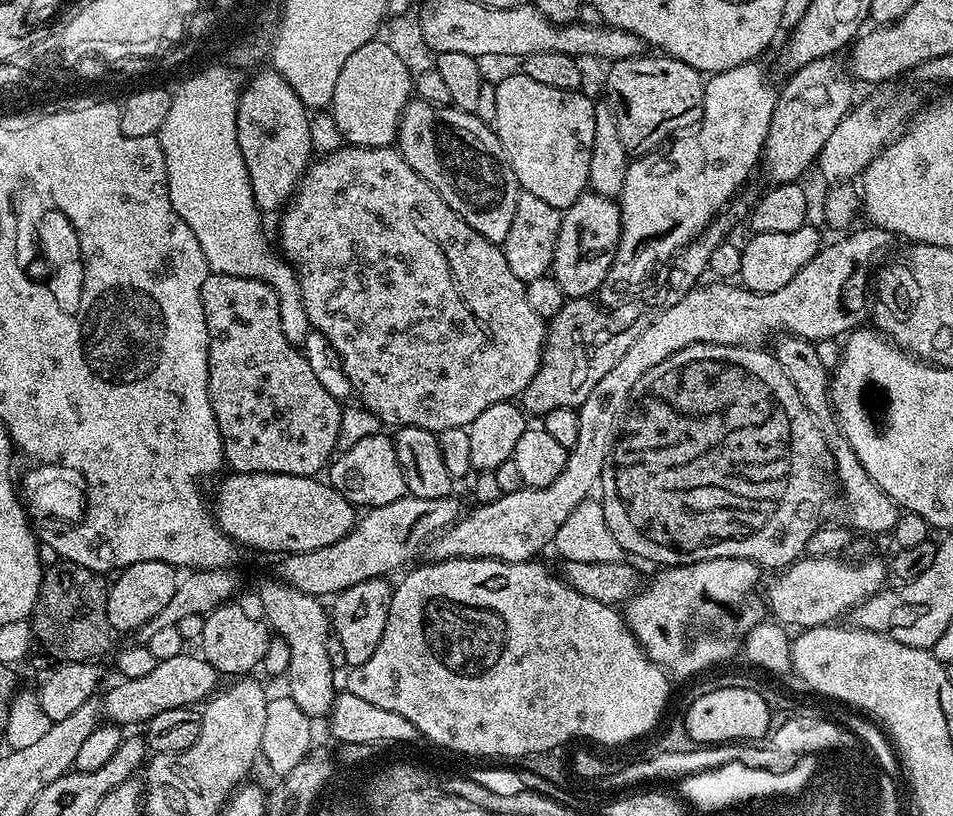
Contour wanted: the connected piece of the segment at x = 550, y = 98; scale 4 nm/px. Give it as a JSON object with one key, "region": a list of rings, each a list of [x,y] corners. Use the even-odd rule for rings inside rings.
{"region":[[[523,74],[517,76],[508,76],[504,81],[496,84],[497,92],[497,118],[494,123],[496,137],[502,142],[502,150],[506,150],[506,158],[514,170],[516,180],[519,182],[521,189],[538,198],[542,202],[550,202],[550,206],[566,209],[574,203],[583,192],[588,188],[588,175],[590,174],[590,150],[594,150],[594,110],[596,104],[588,96],[583,96],[583,91],[567,92],[566,90],[554,90],[554,86],[542,86],[542,82],[534,82],[534,78]]]}

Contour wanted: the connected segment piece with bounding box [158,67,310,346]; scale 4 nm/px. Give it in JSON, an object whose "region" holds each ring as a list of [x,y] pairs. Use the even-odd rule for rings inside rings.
{"region":[[[207,67],[195,75],[189,75],[185,84],[172,92],[170,114],[166,114],[166,122],[162,122],[158,133],[162,154],[166,158],[170,202],[182,222],[194,230],[194,238],[198,238],[198,246],[202,246],[202,254],[212,272],[254,278],[272,287],[280,299],[282,334],[286,334],[289,342],[300,346],[310,333],[306,306],[302,302],[302,286],[288,261],[283,258],[275,260],[268,252],[264,232],[260,229],[262,213],[252,197],[250,178],[244,170],[242,150],[236,141],[236,107],[242,88],[236,76],[237,73],[228,67]]]}

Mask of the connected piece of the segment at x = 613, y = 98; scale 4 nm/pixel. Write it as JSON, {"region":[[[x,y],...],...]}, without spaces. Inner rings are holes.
{"region":[[[648,55],[613,63],[608,72],[606,102],[614,110],[614,118],[618,118],[618,135],[632,158],[655,153],[681,130],[699,125],[704,113],[705,77],[673,56]]]}

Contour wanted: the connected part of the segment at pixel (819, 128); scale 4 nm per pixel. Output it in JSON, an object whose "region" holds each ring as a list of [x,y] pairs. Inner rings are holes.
{"region":[[[835,55],[827,56],[821,60],[810,62],[806,66],[795,69],[791,73],[792,76],[785,82],[784,88],[779,89],[774,110],[774,118],[772,125],[768,131],[768,137],[764,143],[764,154],[762,157],[762,169],[766,175],[772,179],[773,185],[791,184],[801,179],[800,175],[807,170],[808,167],[815,165],[820,159],[820,151],[826,146],[826,142],[830,138],[830,134],[834,134],[834,130],[838,126],[838,122],[842,122],[842,118],[853,107],[852,100],[852,84],[849,69],[842,61],[838,60]]]}

